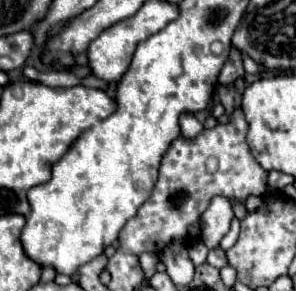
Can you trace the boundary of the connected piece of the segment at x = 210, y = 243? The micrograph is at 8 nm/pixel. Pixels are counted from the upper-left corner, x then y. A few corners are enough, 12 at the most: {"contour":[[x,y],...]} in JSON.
{"contour":[[224,196],[200,216],[202,242],[218,246],[234,212]]}

